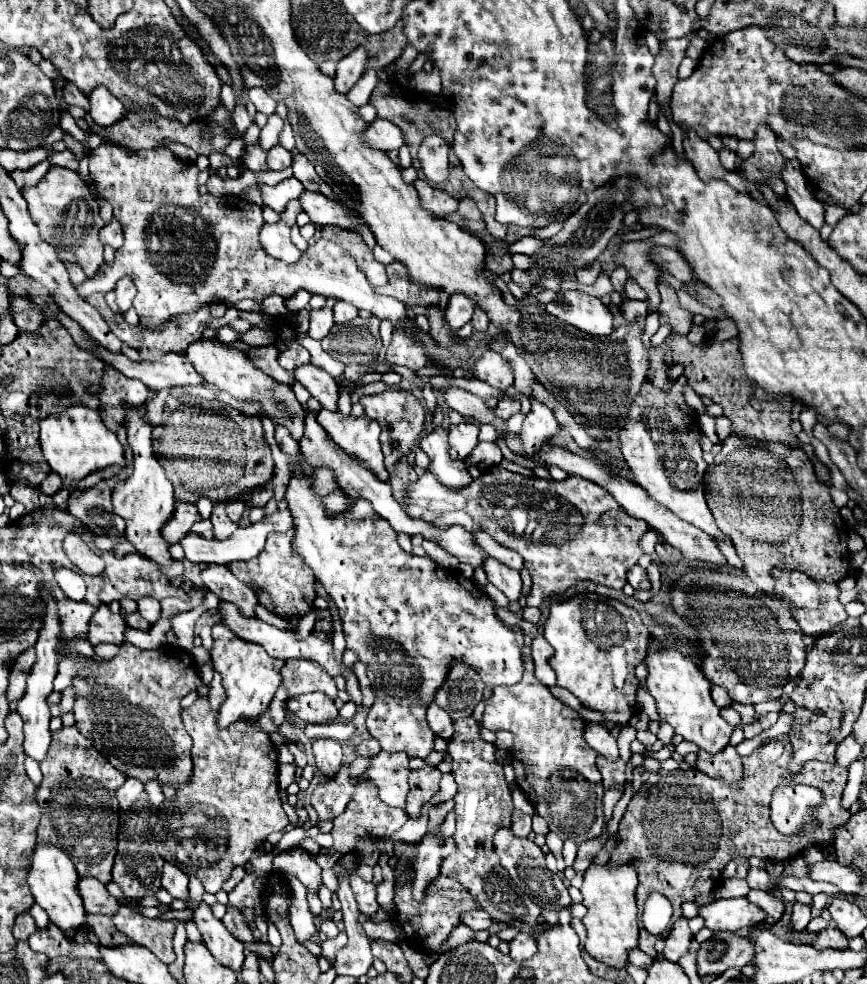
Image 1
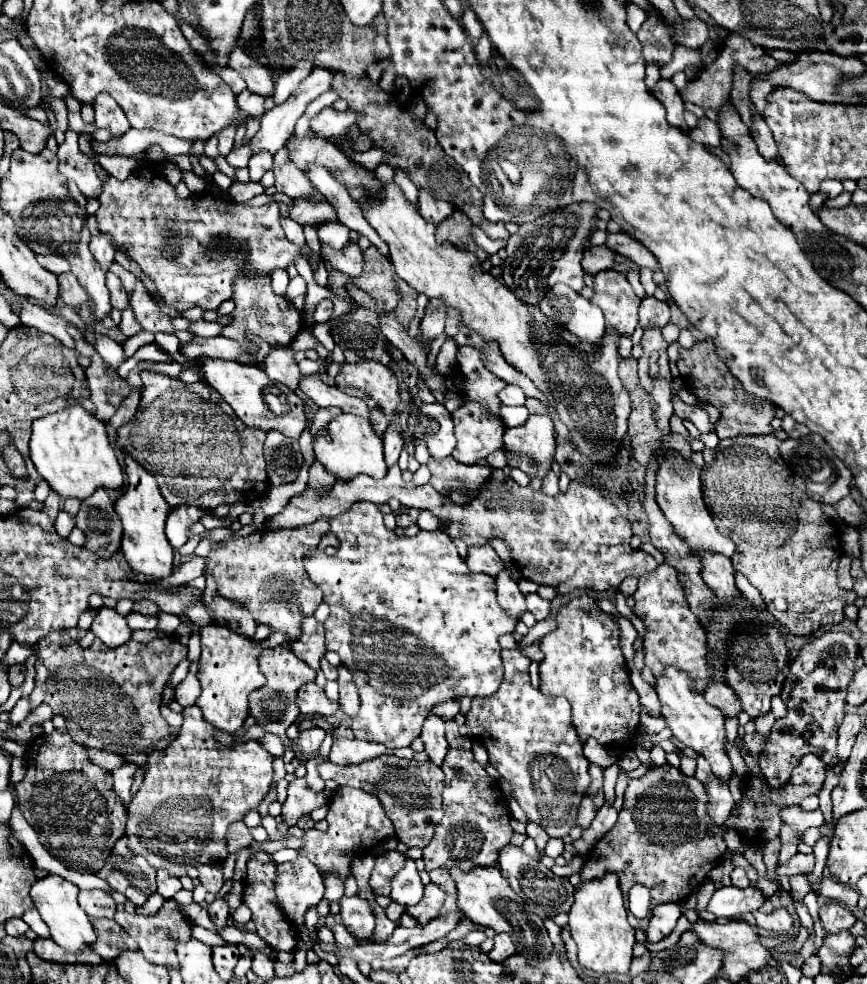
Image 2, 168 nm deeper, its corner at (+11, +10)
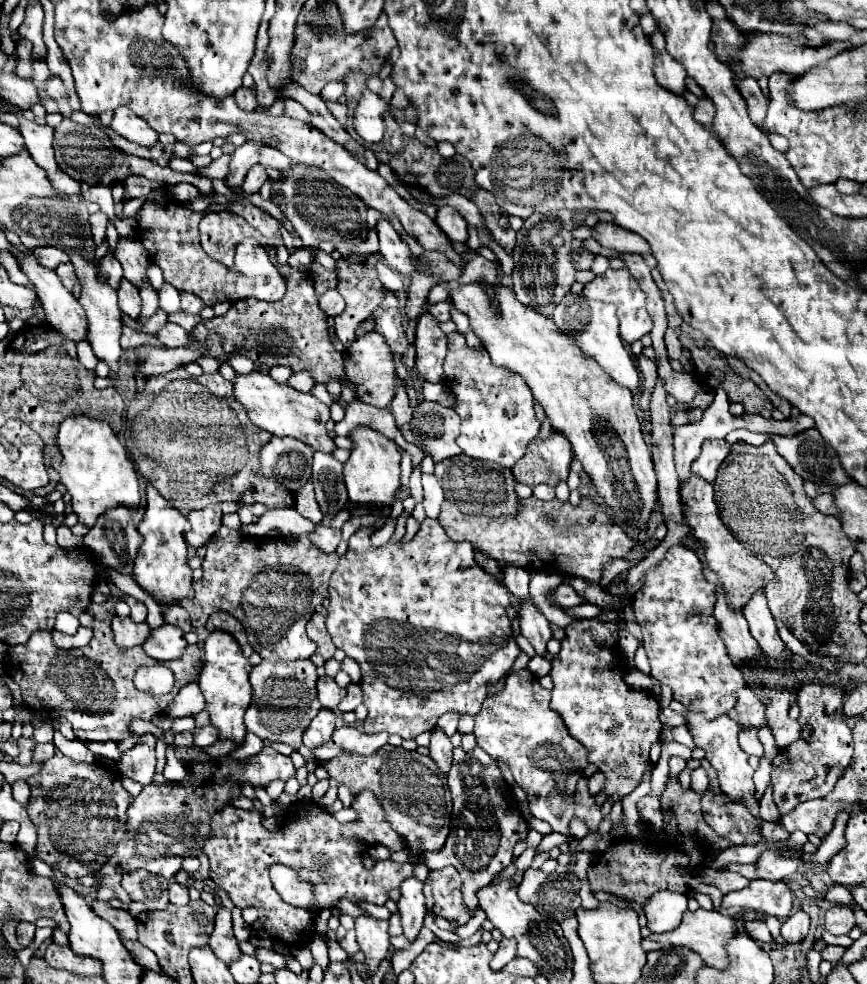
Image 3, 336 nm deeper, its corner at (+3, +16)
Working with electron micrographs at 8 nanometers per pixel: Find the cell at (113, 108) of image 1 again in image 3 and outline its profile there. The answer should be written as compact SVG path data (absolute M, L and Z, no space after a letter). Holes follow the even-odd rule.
M121 106L115 110L115 116L109 126L129 142L135 142L143 148L153 148L159 142L159 134L153 132L153 128L145 124L145 120L141 120L139 116L133 116L133 110L129 110L127 106Z

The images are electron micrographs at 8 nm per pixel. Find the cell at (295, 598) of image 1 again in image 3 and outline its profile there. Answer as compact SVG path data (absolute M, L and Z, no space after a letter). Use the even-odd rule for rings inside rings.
M222 525L207 545L207 556L203 560L203 578L201 582L193 582L195 598L193 600L181 600L181 606L189 612L193 628L203 628L209 616L215 610L229 612L231 616L237 616L241 626L245 628L249 636L249 644L253 644L253 650L263 660L305 660L311 658L317 644L307 638L305 624L313 616L315 608L323 604L327 594L327 584L331 572L337 568L337 554L325 554L319 548L315 548L309 538L303 536L277 536L277 538L263 538L257 542L251 542L248 535L231 530ZM235 576L239 576L243 582L235 582Z

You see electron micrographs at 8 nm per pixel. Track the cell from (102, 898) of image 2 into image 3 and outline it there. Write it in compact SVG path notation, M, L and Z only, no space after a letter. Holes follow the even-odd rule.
M95 900L93 902L93 912L97 916L101 916L103 920L107 920L125 940L137 940L137 920L127 912L127 910L115 910L109 908L107 902L103 900Z

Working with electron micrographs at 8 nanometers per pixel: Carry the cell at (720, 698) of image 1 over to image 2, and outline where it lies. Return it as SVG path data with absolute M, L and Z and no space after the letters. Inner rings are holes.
M709 682L709 684L705 686L705 690L703 690L703 698L705 698L711 706L719 708L725 716L737 716L737 714L741 712L741 704L739 704L737 696L735 696L733 690L731 690L727 684L723 684L723 682Z

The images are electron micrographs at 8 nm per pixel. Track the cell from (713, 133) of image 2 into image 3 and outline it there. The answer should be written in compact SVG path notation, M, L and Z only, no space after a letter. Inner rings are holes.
M701 98L695 106L695 120L699 124L703 124L705 128L711 126L713 122L713 116L715 116L715 108L713 108L713 102L709 98Z

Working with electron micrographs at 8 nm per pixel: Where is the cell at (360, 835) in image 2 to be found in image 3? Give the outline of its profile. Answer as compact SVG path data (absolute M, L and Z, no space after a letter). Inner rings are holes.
M363 790L357 798L353 798L353 808L359 810L357 822L341 824L325 810L321 816L321 806L313 800L297 800L289 808L295 810L289 812L289 816L283 820L283 826L277 832L269 832L261 824L261 814L257 812L257 808L241 810L229 806L221 812L215 812L211 820L213 834L205 838L203 852L209 856L209 878L217 884L217 888L223 890L237 908L257 908L257 922L263 926L269 938L292 945L298 944L296 942L304 943L305 936L311 934L313 911L332 909L341 898L347 898L355 904L385 904L389 900L389 890L399 888L401 882L371 882L371 872L363 866L361 852L373 844L383 844L391 850L399 850L405 846L405 842L389 826L379 798L373 796L369 790ZM273 864L283 864L298 870L305 869L305 876L314 886L314 909L293 908L291 904L281 900L281 896L269 880L269 868Z

